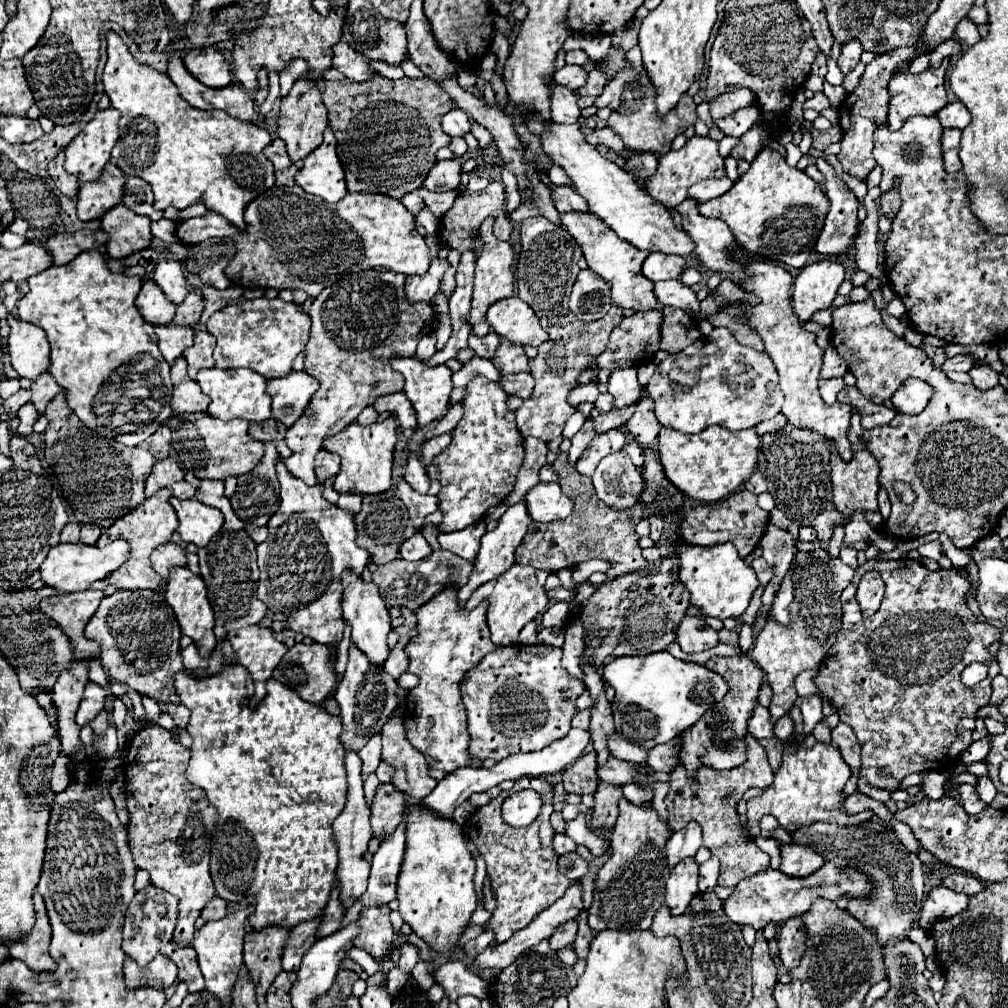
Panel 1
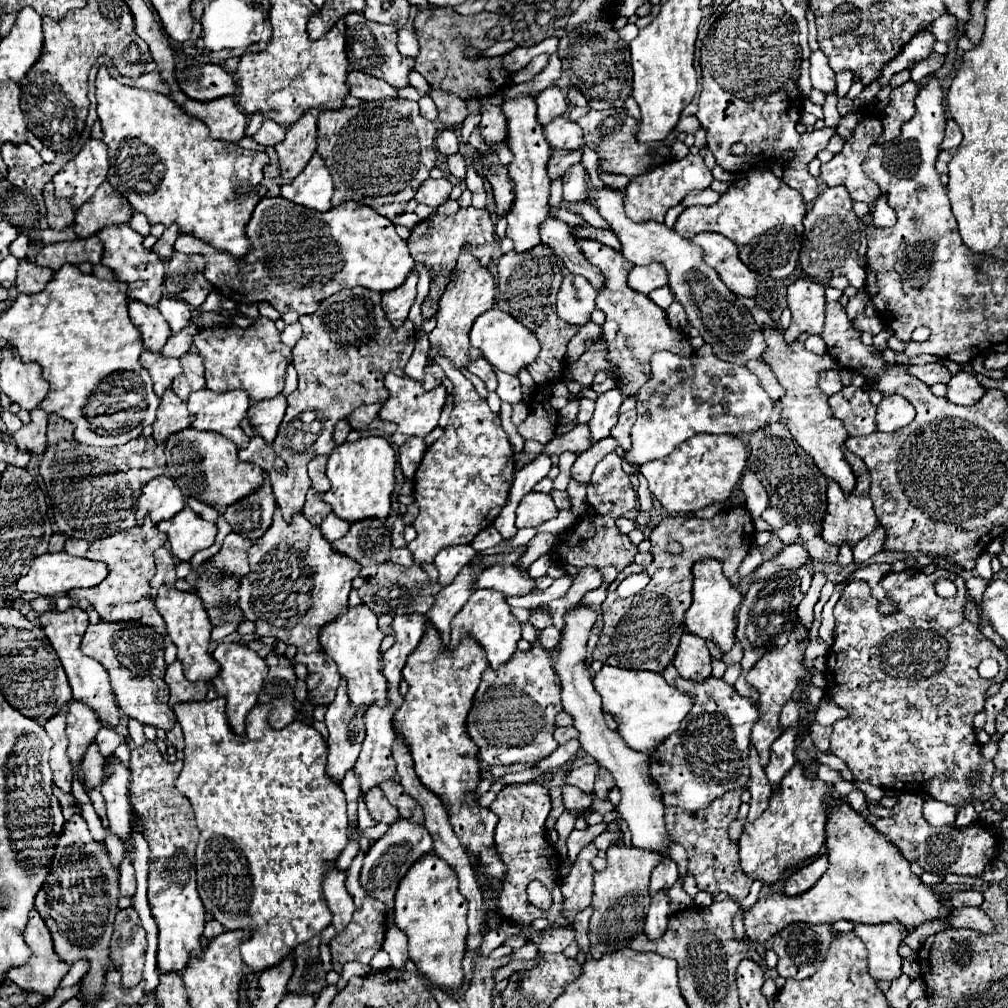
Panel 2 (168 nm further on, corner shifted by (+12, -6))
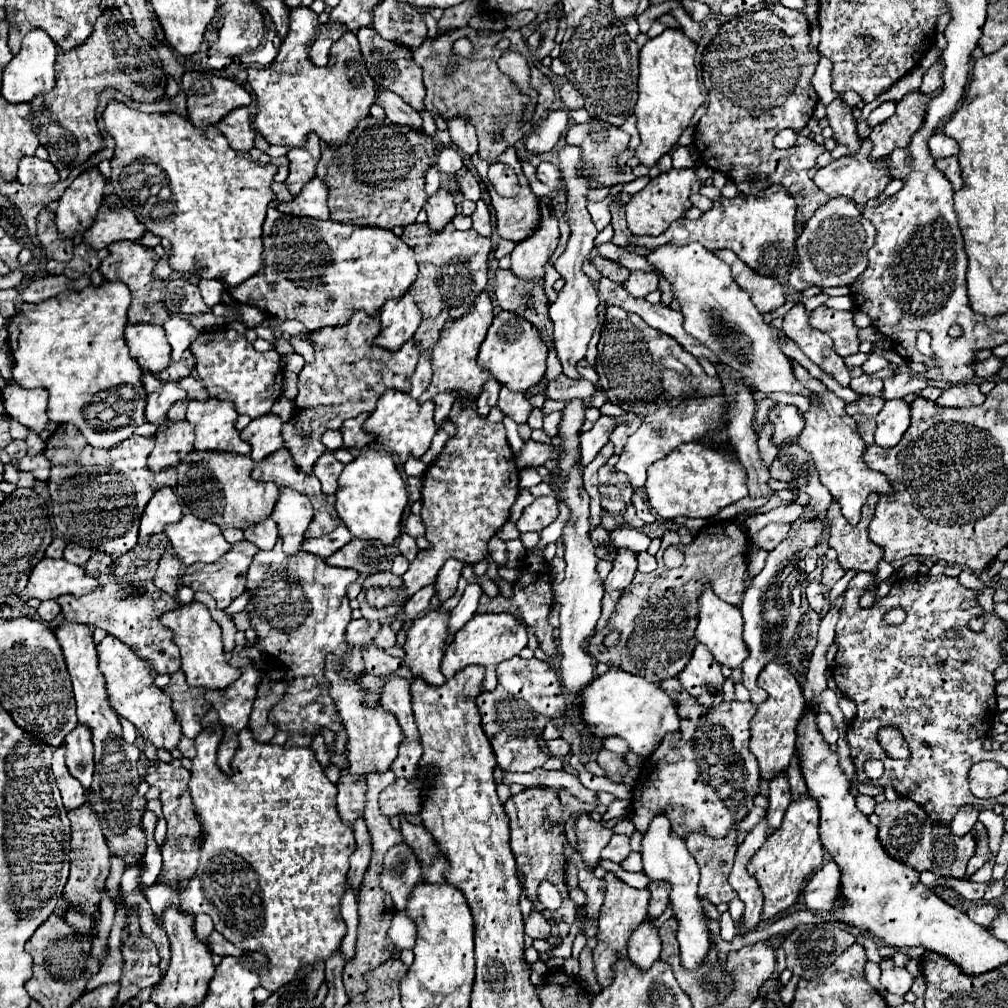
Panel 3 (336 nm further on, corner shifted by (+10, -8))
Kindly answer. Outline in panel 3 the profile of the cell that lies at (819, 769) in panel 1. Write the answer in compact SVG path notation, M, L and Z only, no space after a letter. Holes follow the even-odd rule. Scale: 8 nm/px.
M802 796L792 802L784 814L782 826L764 842L764 846L754 854L748 864L748 872L758 880L764 894L764 920L776 918L780 912L788 910L798 902L804 884L822 866L824 848L818 834L818 804L810 796Z

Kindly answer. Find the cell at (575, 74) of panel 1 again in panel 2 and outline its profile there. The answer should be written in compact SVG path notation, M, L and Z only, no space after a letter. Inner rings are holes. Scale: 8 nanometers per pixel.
M548 86L544 88L538 96L536 96L536 104L538 104L538 122L544 126L550 120L554 120L556 116L564 114L566 110L566 96L558 86Z

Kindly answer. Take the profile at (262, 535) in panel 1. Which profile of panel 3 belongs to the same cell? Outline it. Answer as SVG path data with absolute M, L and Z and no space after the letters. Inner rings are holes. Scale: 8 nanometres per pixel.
M242 540L234 544L232 550L218 562L188 566L186 574L182 576L182 584L194 592L202 590L212 594L218 602L218 608L224 610L246 590L246 572L256 552L258 548L252 542Z

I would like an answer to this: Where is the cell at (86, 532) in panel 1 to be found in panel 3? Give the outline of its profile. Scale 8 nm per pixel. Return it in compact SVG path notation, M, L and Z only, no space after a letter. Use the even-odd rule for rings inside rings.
M68 544L66 550L64 550L64 560L66 562L72 562L72 564L84 564L88 558L92 556L92 550L88 548L82 548L78 544Z

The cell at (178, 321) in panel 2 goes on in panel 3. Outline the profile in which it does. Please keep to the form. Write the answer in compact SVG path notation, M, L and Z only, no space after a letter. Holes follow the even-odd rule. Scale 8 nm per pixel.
M172 316L166 324L164 324L168 342L172 346L172 360L180 360L182 352L190 348L190 344L194 342L194 338L200 334L196 328L190 326L186 316Z

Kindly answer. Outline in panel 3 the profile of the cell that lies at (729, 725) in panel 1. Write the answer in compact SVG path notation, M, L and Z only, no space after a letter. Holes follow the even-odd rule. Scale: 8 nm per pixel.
M668 678L660 682L660 688L670 694L676 704L676 712L680 716L680 728L676 732L666 734L660 746L654 750L650 758L644 760L640 778L632 790L632 808L634 808L634 826L642 834L648 830L648 822L652 816L664 814L670 820L672 830L680 838L686 838L694 830L704 830L710 838L724 838L734 824L738 824L754 806L754 798L760 794L760 768L756 766L754 754L748 750L750 742L750 720L756 714L756 704L752 702L722 702L712 710L700 706L678 682L678 678Z

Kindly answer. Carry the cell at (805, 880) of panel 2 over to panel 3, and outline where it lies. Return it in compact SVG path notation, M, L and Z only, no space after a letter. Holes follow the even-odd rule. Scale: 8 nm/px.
M826 862L806 884L802 892L802 900L810 910L830 912L832 908L840 908L846 900L840 898L840 868L836 862Z

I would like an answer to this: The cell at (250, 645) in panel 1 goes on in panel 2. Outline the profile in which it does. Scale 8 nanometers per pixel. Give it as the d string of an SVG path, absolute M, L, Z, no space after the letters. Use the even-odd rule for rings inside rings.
M222 642L222 644L216 646L212 656L220 664L220 672L212 680L212 684L216 686L216 692L220 696L226 696L226 702L228 702L226 704L226 716L228 716L228 722L230 722L232 730L236 734L244 734L244 720L246 720L250 708L258 700L258 692L260 692L260 688L264 684L268 664L254 650L250 650L246 644L240 644L240 642L230 642L230 644Z

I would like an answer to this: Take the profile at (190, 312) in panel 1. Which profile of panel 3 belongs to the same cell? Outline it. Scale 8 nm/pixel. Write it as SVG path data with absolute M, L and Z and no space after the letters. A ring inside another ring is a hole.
M186 350L182 356L182 362L172 362L158 378L164 382L178 382L186 376L192 376L192 370L194 370L194 356L190 350Z

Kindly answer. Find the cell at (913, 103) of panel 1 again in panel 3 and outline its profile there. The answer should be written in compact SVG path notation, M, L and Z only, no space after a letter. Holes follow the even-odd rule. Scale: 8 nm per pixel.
M910 92L896 104L896 116L888 122L876 126L870 134L872 140L872 160L882 160L892 154L896 148L904 148L910 144L912 134L924 124L924 110L932 100L930 94Z

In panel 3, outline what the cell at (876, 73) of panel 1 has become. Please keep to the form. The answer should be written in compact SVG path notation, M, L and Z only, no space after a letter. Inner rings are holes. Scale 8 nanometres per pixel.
M864 140L862 142L862 148L858 150L856 156L844 156L840 160L834 160L830 162L828 166L820 168L816 172L816 176L812 178L814 184L826 192L830 198L836 198L836 196L846 196L846 198L852 198L856 204L864 206L868 200L872 198L878 198L882 196L884 188L892 182L892 176L890 176L890 170L885 163L870 162L868 160L868 154L872 150L872 142L870 140Z

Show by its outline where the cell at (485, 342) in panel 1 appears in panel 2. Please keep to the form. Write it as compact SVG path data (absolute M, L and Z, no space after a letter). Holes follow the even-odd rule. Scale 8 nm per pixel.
M480 356L478 360L468 362L468 370L470 370L472 374L476 374L476 376L486 384L488 390L496 390L496 376L494 376L494 370L492 370L492 366L488 364L486 358Z

